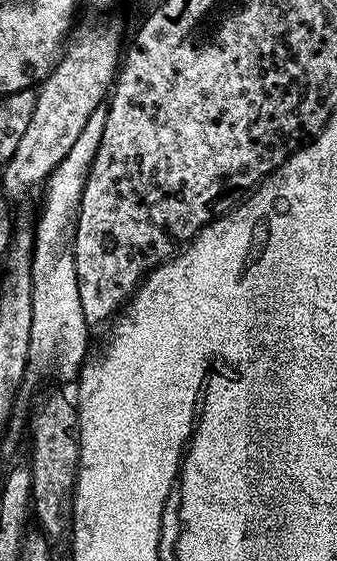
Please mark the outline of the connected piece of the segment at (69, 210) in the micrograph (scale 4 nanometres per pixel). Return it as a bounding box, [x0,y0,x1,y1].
[27,112,106,381]

